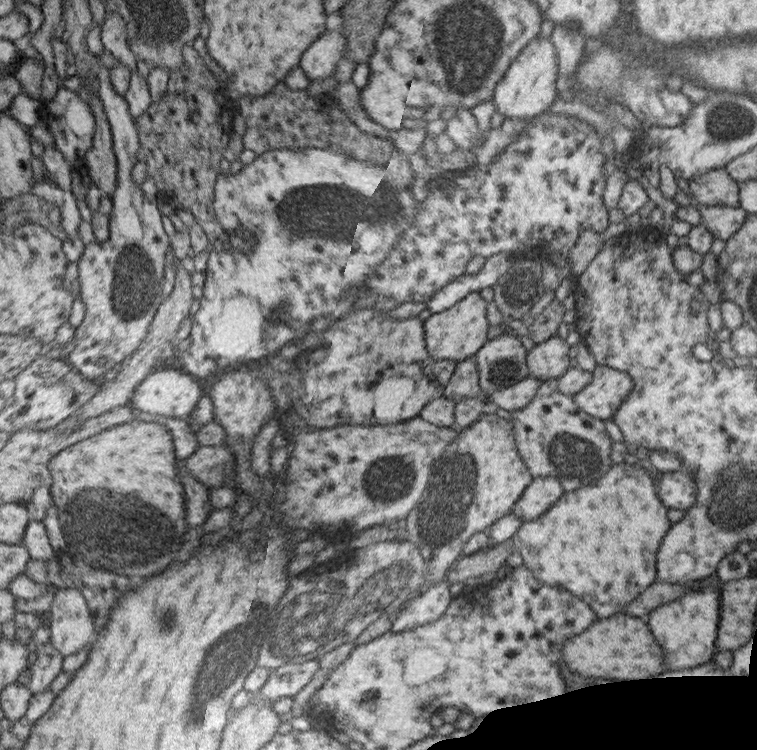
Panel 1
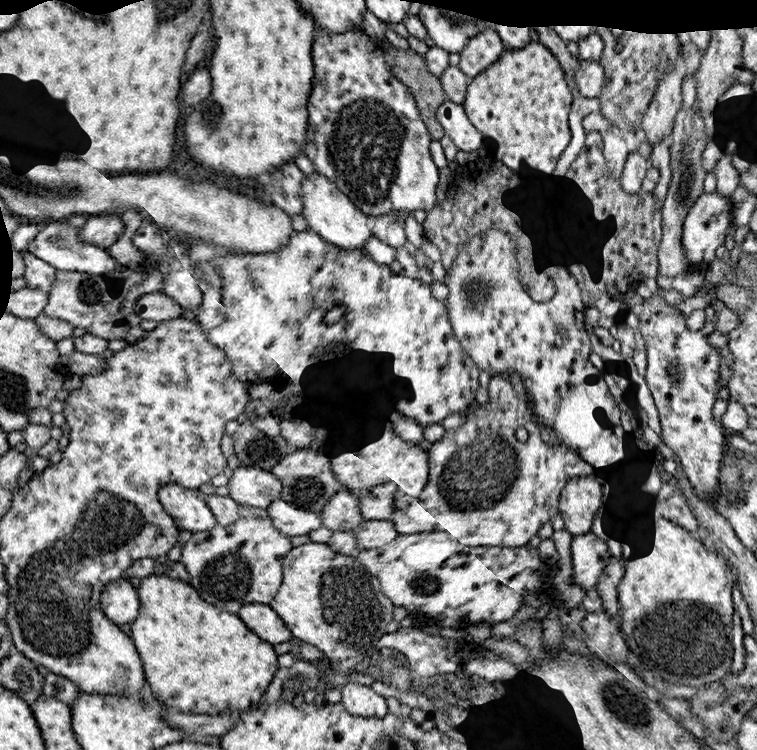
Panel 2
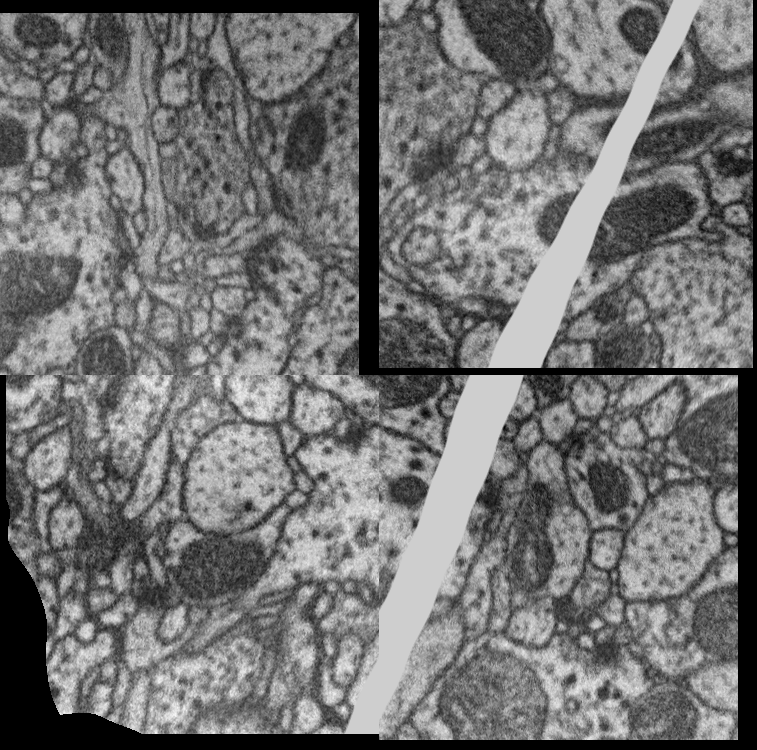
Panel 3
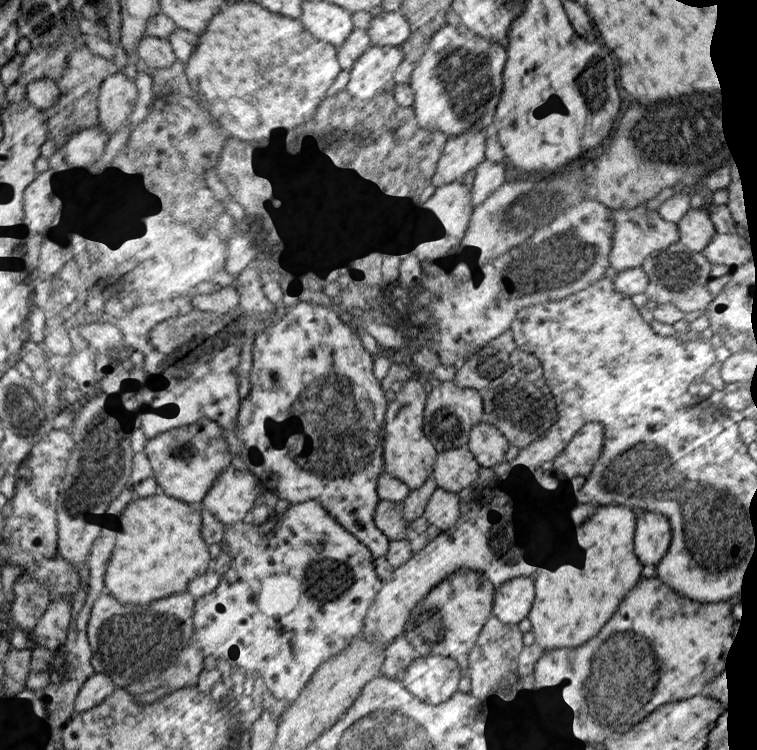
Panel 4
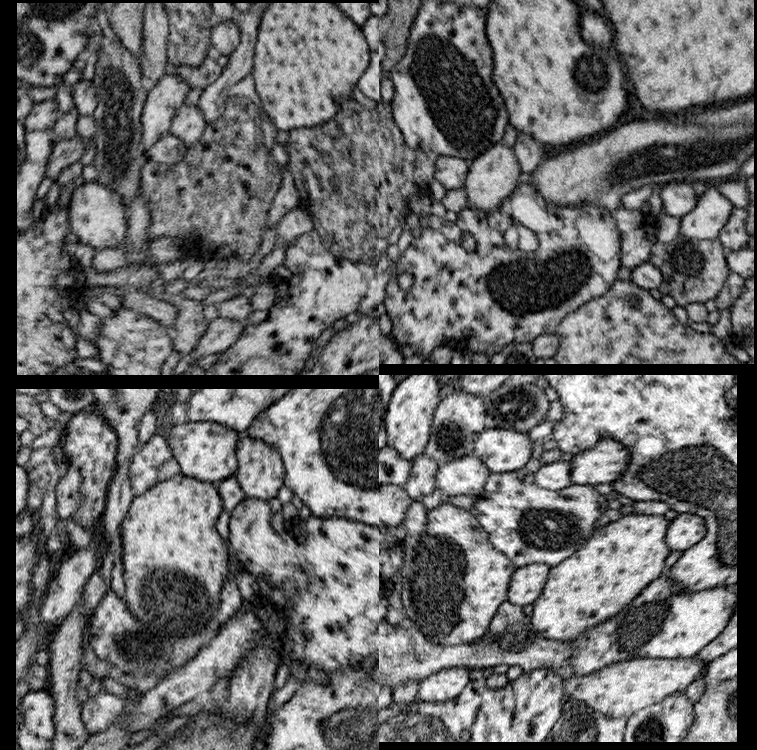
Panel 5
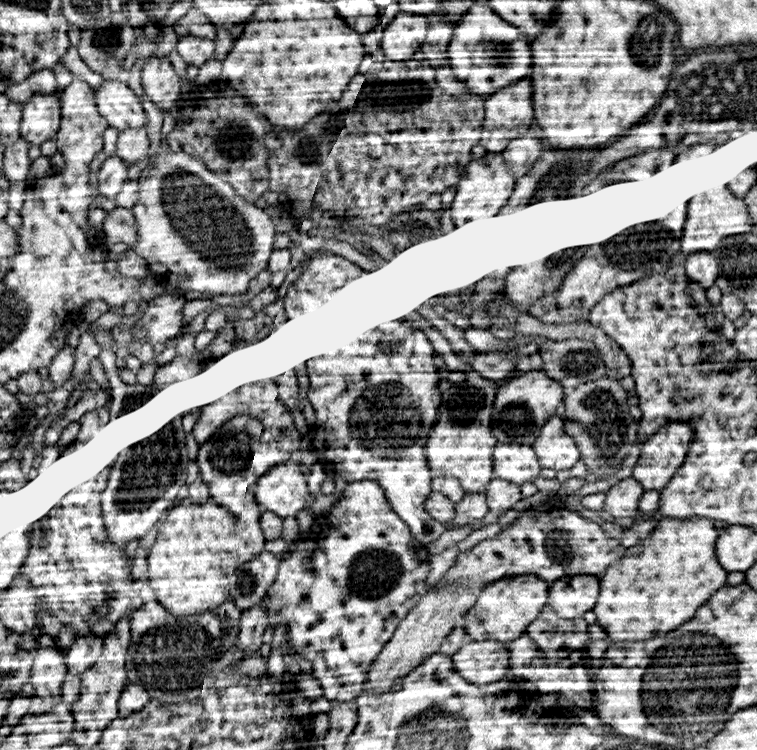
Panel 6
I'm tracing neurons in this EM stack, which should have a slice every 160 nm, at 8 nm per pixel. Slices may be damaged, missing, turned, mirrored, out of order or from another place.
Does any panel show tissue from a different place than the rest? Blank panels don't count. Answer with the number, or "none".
none

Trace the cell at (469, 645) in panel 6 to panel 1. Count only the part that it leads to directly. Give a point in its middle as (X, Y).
(428, 607)

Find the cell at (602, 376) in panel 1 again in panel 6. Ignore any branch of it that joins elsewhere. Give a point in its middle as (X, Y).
(662, 457)

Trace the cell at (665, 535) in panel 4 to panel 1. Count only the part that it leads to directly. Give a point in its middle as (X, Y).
(679, 490)

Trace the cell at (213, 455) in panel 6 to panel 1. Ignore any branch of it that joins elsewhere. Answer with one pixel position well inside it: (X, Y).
(168, 393)

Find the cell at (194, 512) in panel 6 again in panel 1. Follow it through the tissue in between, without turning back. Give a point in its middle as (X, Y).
(115, 494)

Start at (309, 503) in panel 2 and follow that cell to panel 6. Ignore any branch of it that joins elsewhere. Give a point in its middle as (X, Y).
(528, 401)

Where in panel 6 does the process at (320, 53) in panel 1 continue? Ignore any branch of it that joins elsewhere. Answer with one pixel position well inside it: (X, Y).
(404, 37)

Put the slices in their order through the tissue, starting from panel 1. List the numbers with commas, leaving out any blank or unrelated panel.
1, 2, 5, 3, 4, 6

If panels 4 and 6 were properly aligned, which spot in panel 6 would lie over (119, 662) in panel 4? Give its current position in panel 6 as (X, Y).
(151, 678)

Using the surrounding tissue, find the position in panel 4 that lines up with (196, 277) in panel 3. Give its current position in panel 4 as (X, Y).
(109, 313)

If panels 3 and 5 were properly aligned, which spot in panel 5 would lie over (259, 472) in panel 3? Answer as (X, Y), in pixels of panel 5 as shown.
(205, 543)

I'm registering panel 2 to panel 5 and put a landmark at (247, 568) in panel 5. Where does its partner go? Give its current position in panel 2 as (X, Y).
(590, 595)

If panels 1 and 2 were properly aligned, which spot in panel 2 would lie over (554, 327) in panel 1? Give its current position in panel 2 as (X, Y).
(250, 447)

